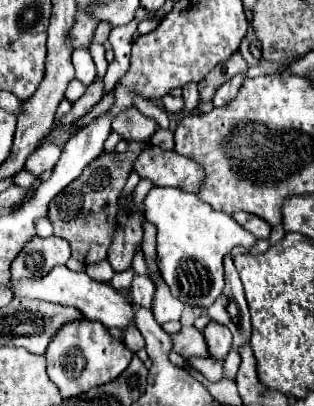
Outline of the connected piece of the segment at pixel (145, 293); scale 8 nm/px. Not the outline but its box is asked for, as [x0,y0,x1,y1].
[130,276,156,308]

